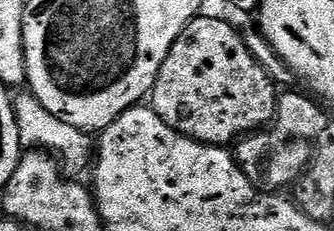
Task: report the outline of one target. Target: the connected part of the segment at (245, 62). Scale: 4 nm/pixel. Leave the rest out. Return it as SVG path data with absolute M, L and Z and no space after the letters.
M199 17L172 45L152 92L152 109L169 127L198 143L230 145L273 120L278 96L274 80L252 57L239 28Z

